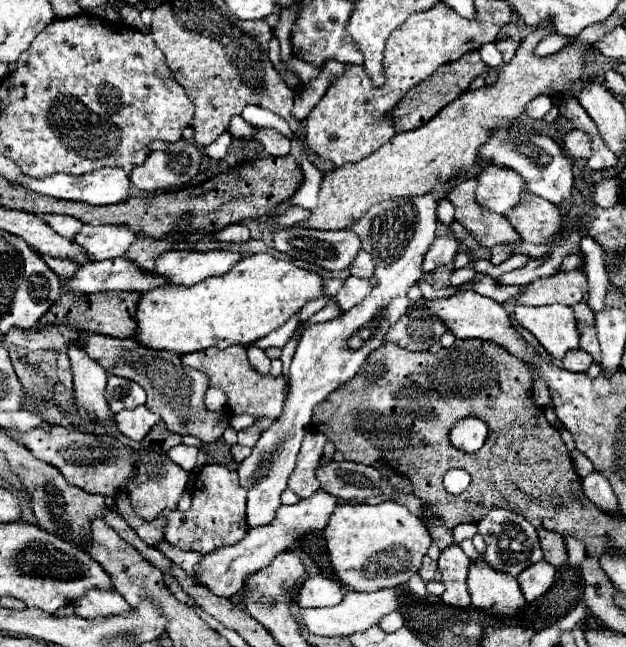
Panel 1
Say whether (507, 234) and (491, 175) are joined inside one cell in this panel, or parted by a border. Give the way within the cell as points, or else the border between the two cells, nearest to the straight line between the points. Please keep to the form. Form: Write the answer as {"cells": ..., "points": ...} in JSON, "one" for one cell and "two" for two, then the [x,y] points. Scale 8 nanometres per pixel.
{"cells":"two","points":[[477,178],[477,188],[475,191],[475,197],[478,201],[478,204],[480,206],[483,206],[484,208],[493,210],[498,214],[505,215]]}

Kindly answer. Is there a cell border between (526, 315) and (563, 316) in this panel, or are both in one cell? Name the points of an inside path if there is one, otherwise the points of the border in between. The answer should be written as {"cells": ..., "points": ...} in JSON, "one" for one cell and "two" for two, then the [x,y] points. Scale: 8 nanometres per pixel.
{"cells":"one","points":[[545,319]]}

